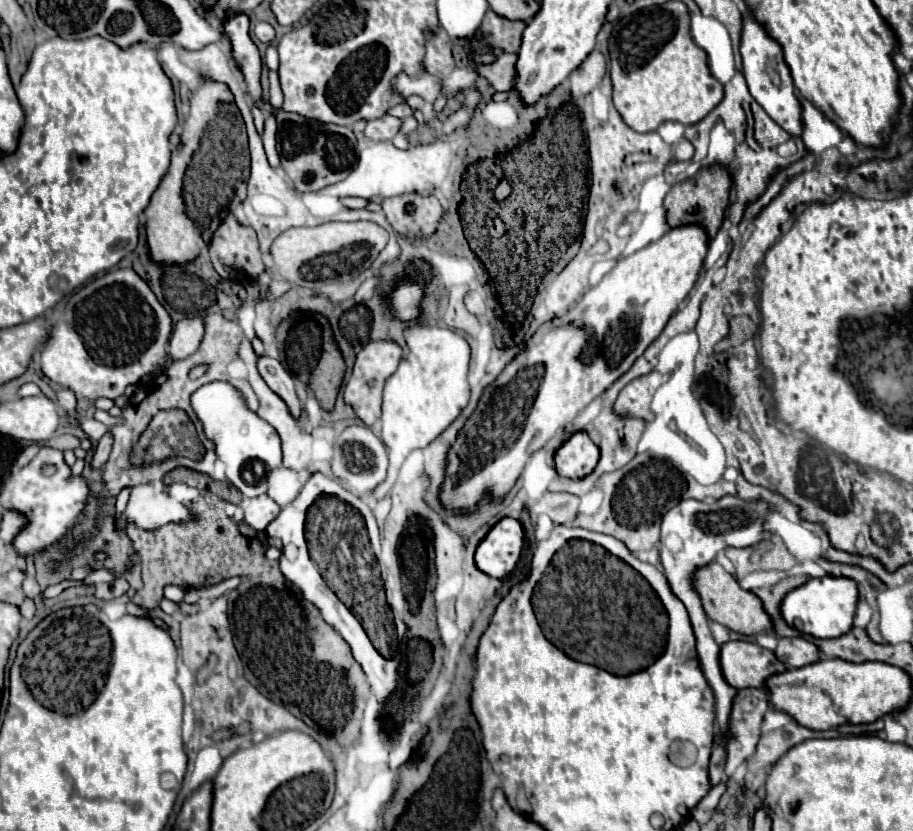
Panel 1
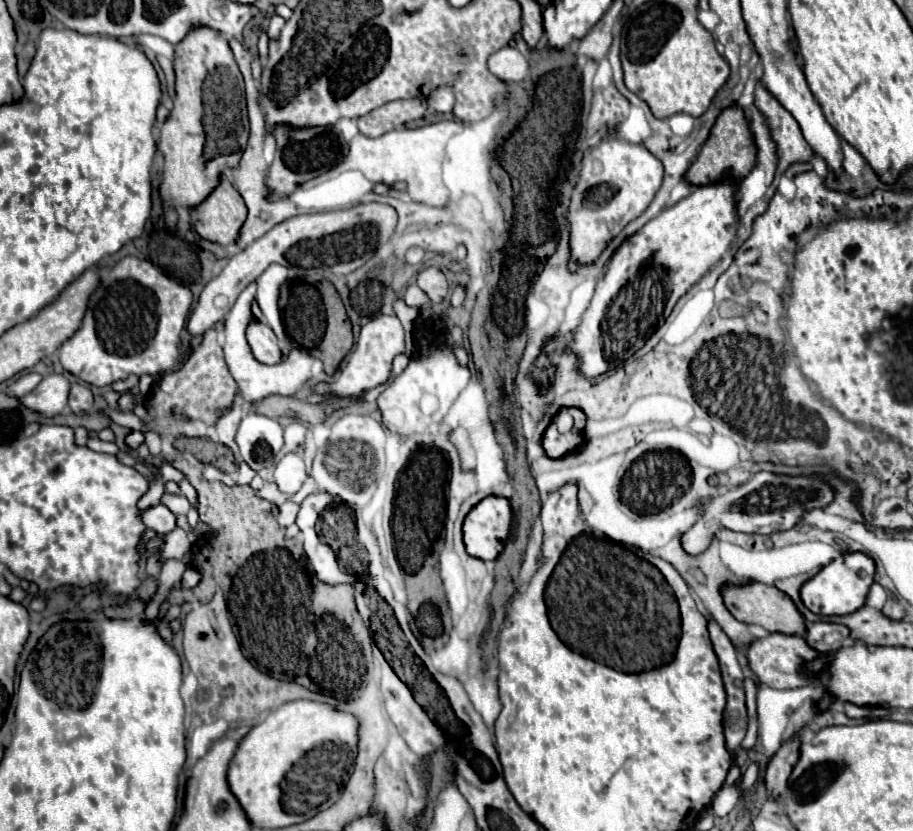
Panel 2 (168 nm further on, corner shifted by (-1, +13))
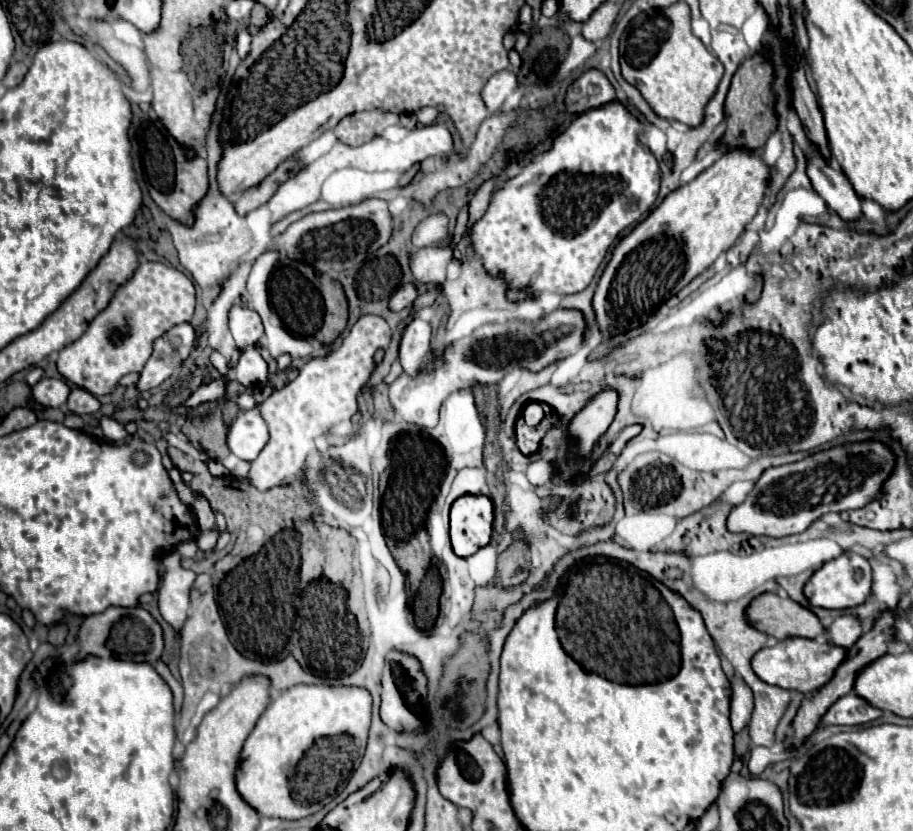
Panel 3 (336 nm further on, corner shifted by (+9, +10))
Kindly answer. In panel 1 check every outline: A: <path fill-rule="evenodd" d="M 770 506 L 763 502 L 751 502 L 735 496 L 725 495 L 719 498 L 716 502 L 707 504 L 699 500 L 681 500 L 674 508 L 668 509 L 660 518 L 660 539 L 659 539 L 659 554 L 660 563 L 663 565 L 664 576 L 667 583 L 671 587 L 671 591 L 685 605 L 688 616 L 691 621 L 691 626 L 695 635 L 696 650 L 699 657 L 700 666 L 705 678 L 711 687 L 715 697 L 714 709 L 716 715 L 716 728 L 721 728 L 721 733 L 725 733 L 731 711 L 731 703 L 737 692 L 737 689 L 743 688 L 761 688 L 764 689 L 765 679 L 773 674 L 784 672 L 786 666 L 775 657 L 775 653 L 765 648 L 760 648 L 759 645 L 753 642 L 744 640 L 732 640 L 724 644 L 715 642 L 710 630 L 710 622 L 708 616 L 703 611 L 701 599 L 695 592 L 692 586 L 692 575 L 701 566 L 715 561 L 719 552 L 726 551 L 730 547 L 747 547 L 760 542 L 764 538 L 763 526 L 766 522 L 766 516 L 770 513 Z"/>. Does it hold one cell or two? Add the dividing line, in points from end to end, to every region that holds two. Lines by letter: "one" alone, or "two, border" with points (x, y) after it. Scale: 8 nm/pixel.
A: two, border (720, 646), (718, 663), (722, 677), (736, 689)

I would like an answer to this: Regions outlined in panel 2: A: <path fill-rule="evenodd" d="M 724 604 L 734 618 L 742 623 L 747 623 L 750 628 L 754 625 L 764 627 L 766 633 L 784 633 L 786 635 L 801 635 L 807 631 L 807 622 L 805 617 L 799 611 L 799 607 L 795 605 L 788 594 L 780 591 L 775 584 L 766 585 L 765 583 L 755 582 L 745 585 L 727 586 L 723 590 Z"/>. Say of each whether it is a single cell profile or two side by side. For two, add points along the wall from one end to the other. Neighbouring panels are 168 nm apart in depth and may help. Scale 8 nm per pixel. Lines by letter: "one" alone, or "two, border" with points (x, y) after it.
A: one

